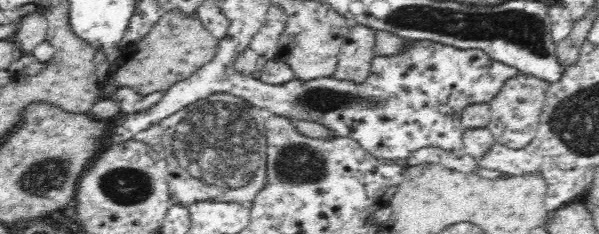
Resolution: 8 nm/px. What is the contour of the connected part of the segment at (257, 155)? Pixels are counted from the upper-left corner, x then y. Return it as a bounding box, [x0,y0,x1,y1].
[159,93,272,208]

